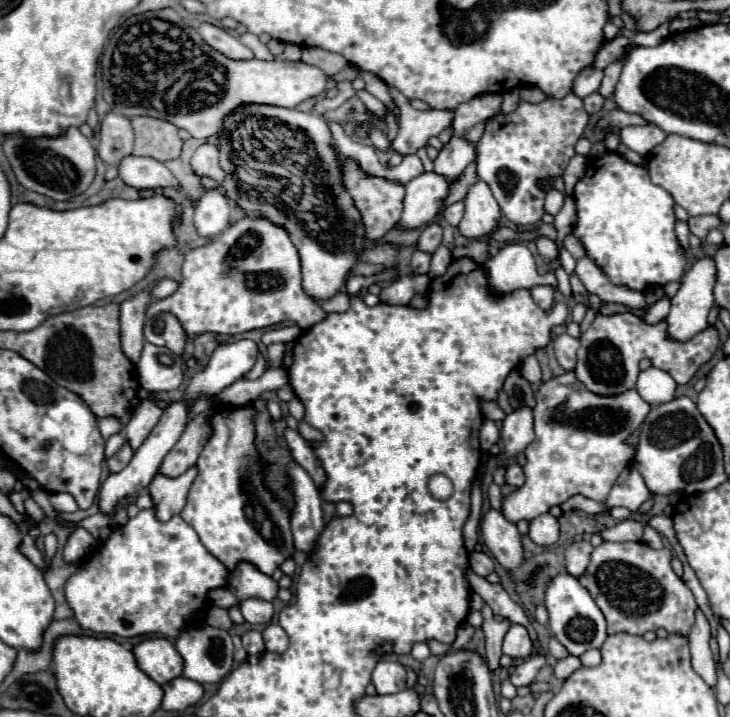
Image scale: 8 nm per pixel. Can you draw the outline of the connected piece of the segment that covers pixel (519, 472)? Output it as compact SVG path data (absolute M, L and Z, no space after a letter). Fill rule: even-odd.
M511 462L511 464L507 466L505 478L507 478L507 484L511 484L511 486L523 486L523 482L525 482L523 468L521 468L517 462Z

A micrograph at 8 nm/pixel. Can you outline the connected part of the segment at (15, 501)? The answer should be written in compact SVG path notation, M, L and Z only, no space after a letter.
M26 488L22 489L21 491L13 490L8 497L14 507L19 510L19 512L25 512L25 508L23 508L23 503L27 498L30 497L30 494Z

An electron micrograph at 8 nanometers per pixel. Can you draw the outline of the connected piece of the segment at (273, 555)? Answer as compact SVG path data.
M253 408L221 410L213 416L213 436L197 460L199 474L191 484L181 516L193 526L205 548L229 570L233 570L237 562L247 560L271 576L275 568L293 556L295 544L289 512L263 488L259 454L253 446L253 416Z

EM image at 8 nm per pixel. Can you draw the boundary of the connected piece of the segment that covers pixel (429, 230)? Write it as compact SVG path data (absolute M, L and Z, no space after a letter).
M431 222L427 228L423 228L421 232L421 238L419 238L419 248L433 254L435 248L441 244L441 234L443 234L443 228L439 222Z

